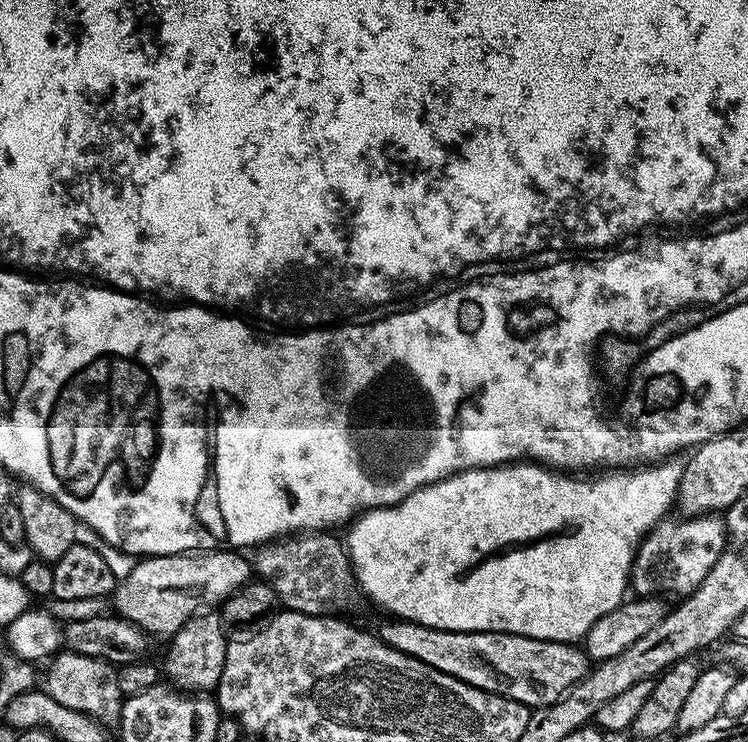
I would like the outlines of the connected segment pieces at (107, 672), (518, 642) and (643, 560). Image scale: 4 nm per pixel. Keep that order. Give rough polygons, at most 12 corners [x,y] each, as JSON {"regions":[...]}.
{"regions":[[[86,654],[51,657],[54,702],[119,721],[126,698],[116,668]],[[399,618],[394,650],[530,710],[590,671],[575,643]],[[719,515],[655,524],[630,588],[689,596],[726,550]]]}

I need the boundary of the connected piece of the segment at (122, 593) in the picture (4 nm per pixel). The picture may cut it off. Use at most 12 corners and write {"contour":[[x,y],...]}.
{"contour":[[236,550],[141,559],[115,611],[153,638],[253,579]]}

